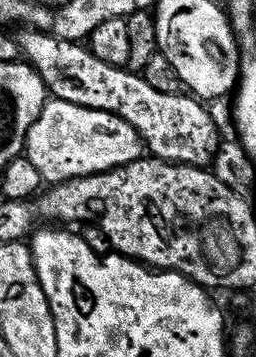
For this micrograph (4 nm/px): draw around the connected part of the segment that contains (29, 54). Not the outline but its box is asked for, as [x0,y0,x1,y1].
[17,32,221,168]

